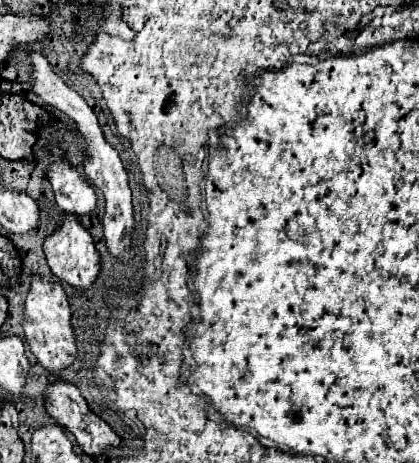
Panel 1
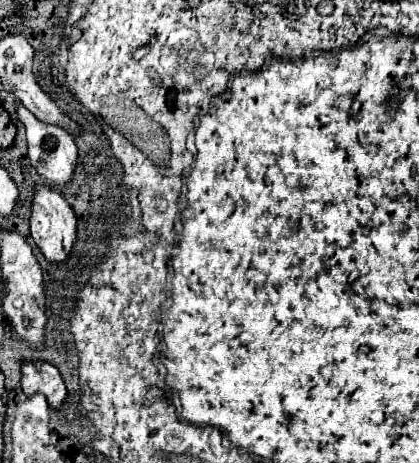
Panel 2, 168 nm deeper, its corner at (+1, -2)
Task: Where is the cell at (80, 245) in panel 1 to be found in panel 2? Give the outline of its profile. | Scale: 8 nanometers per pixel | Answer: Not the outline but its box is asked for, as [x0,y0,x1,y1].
[30,187,78,263]

